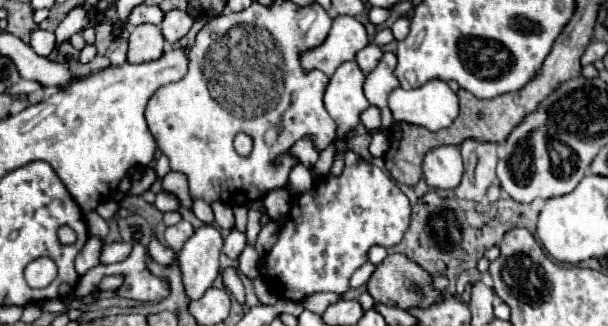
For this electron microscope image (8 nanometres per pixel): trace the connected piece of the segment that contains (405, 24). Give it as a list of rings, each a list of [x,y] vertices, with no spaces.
[[[401,16],[393,26],[391,26],[391,32],[395,36],[395,40],[403,40],[409,32],[409,20],[405,16]]]

